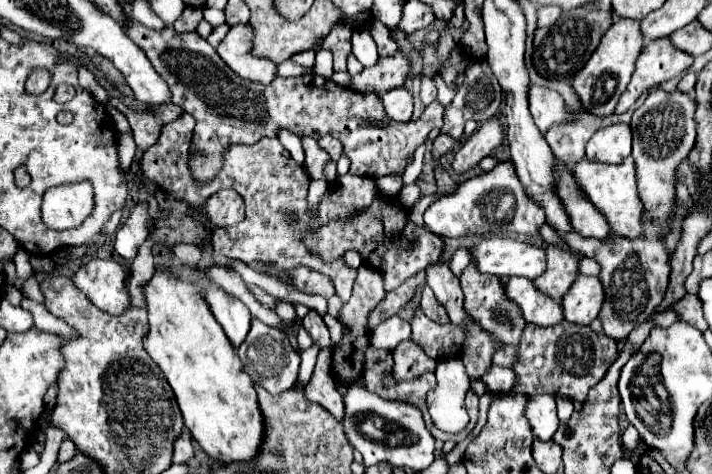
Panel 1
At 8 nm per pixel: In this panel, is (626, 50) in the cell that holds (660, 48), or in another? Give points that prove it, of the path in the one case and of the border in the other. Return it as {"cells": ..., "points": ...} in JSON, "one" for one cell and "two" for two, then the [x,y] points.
{"cells":"two","points":[[615,112],[617,103],[633,76],[644,40]]}

